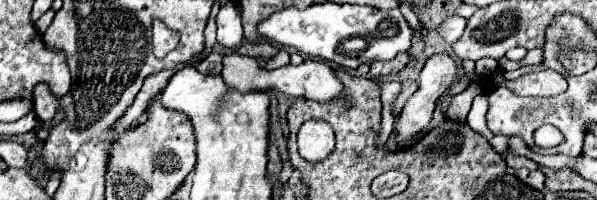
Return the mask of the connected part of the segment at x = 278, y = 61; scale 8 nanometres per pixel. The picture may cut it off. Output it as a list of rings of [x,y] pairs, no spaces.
[[[281,49],[272,59],[267,62],[265,69],[274,70],[288,64],[290,64],[290,56],[285,50]]]

